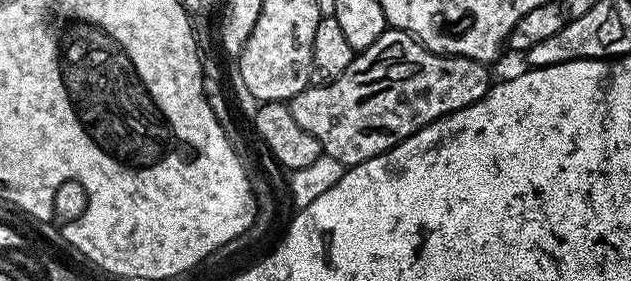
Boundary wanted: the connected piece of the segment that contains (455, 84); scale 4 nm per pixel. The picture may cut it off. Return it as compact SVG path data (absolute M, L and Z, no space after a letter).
M387 29L378 40L368 45L368 49L355 54L352 65L348 65L340 77L305 87L288 101L288 106L296 122L320 141L325 154L336 157L336 161L344 165L357 165L391 151L397 143L442 116L480 101L492 86L492 78L486 71L489 70L485 63L466 59L463 55L437 55L406 31Z

